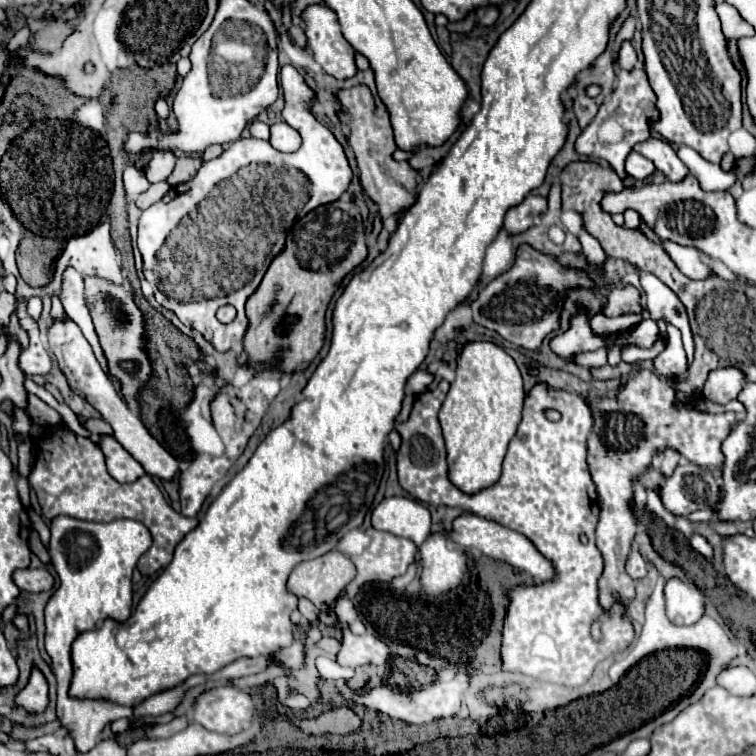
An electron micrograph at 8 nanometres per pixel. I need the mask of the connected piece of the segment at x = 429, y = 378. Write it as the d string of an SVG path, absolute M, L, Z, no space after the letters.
M418 369L418 371L410 377L410 381L408 381L408 389L414 391L414 393L422 393L422 391L426 391L426 387L428 387L432 381L434 381L434 375L432 375L430 371Z

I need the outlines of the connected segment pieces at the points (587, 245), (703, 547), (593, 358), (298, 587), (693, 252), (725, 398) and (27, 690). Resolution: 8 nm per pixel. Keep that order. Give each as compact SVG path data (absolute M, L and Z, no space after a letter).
M582 229L582 231L578 233L578 239L580 239L580 243L582 243L582 253L586 255L588 263L592 263L592 266L596 269L602 266L607 256L598 242L598 239L592 237L586 229Z
M692 535L690 545L692 545L698 553L702 553L702 555L706 555L706 557L710 557L710 555L712 555L712 547L710 547L710 543L708 543L702 535Z
M600 347L600 349L596 349L596 351L584 351L584 353L578 353L576 357L574 357L574 361L578 363L578 365L586 365L586 367L602 367L602 365L606 365L606 349L604 347Z
M330 551L296 565L290 573L288 589L298 597L310 599L318 609L326 609L354 577L354 563L342 553Z
M662 241L662 247L672 257L672 261L678 265L678 269L690 279L706 279L706 277L716 275L710 261L698 249L674 245L672 241Z
M722 367L710 371L702 393L706 399L714 403L728 403L738 397L744 385L746 385L746 377L740 367Z
M38 669L32 671L28 685L16 697L16 703L18 703L18 707L32 711L32 713L40 713L46 709L46 705L48 705L48 683Z

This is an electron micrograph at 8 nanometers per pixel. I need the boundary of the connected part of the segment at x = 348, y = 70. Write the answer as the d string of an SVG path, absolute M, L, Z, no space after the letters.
M310 5L304 11L302 21L306 25L308 51L316 63L336 79L354 77L358 73L356 51L344 39L336 13L324 5Z

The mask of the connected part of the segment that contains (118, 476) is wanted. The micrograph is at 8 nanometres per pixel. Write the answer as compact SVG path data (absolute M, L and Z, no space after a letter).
M98 437L100 449L106 457L108 473L118 481L118 483L134 483L144 475L142 465L114 439L114 437Z

